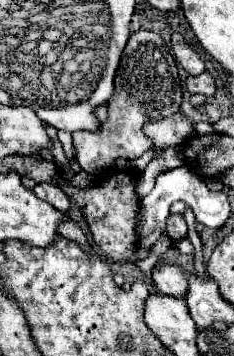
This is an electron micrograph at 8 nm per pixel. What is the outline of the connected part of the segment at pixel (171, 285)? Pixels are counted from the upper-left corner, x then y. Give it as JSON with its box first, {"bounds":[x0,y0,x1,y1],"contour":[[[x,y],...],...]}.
{"bounds":[152,263,188,297],"contour":[[[160,263],[152,269],[152,279],[158,287],[158,293],[170,297],[186,297],[188,293],[188,279],[182,265]]]}

